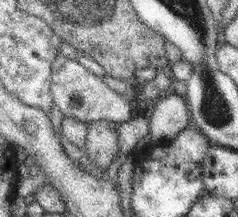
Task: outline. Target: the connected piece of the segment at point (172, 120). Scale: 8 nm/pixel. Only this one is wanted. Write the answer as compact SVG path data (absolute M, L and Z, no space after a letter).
M174 92L163 95L151 110L151 141L155 144L173 142L191 124L192 114L187 99Z

